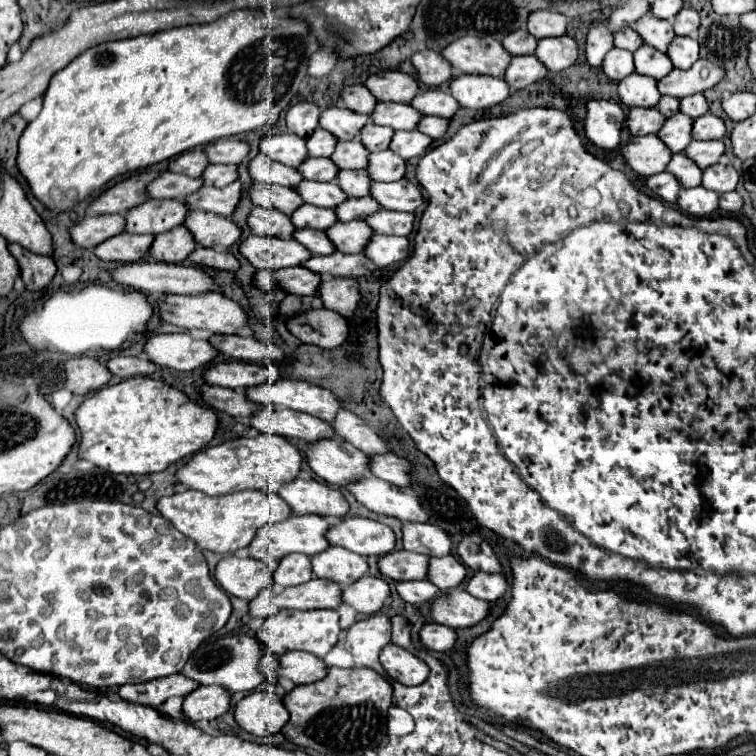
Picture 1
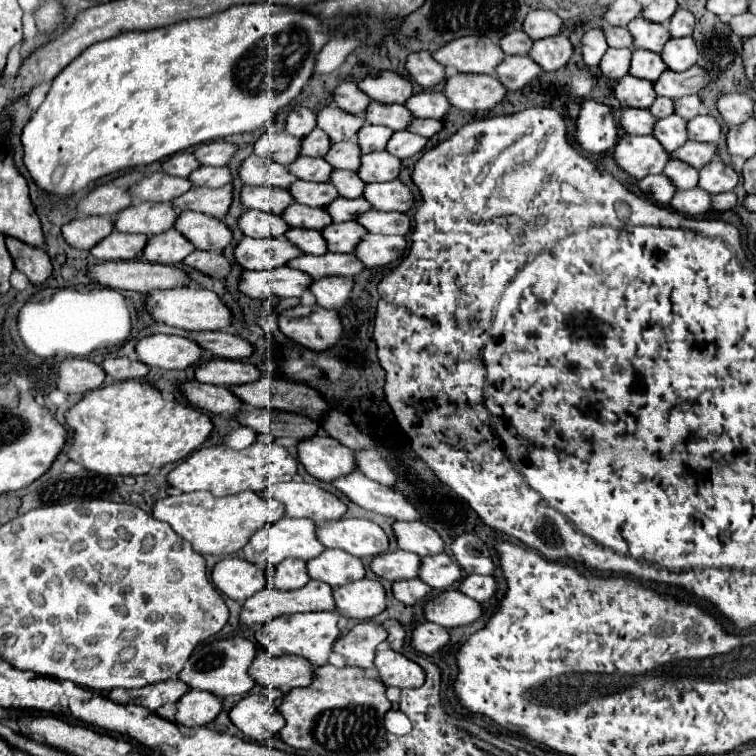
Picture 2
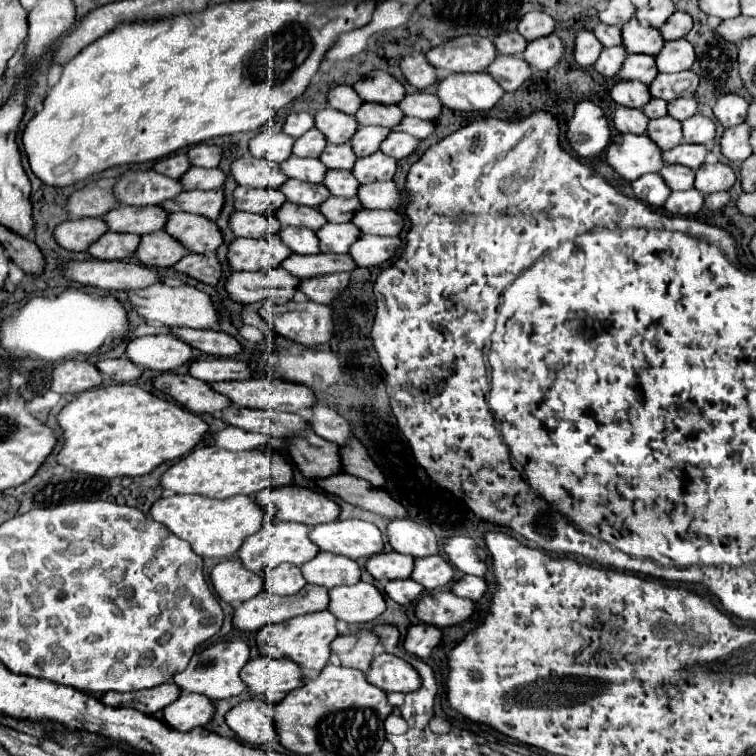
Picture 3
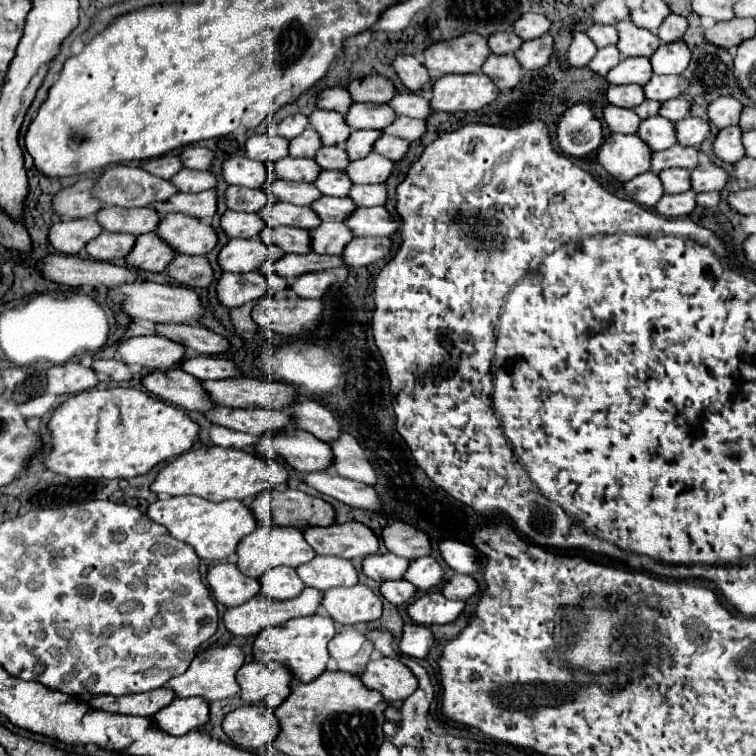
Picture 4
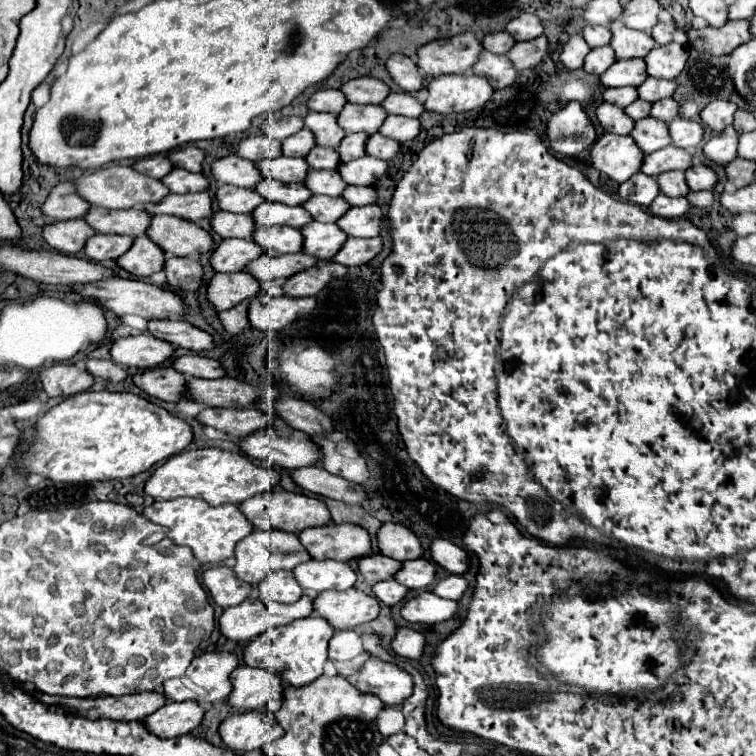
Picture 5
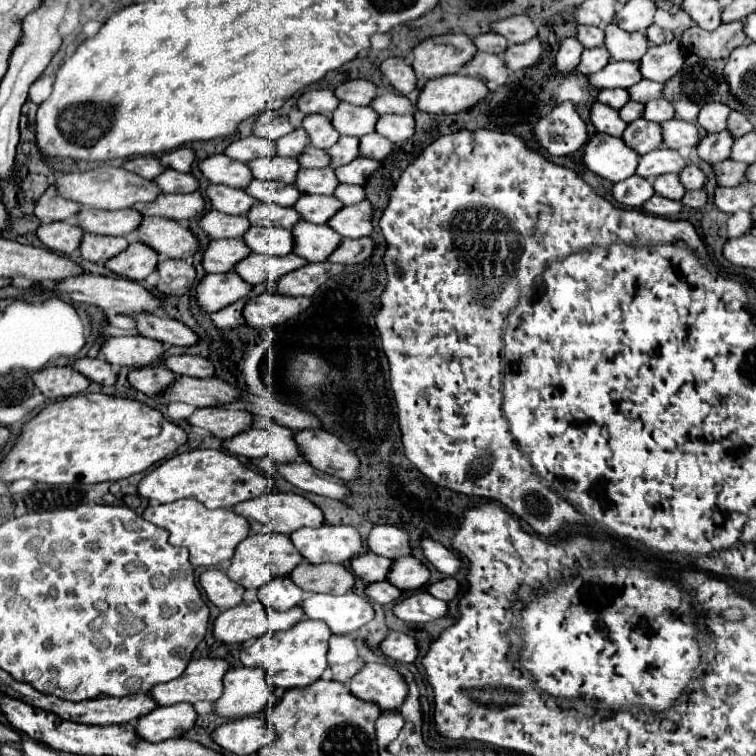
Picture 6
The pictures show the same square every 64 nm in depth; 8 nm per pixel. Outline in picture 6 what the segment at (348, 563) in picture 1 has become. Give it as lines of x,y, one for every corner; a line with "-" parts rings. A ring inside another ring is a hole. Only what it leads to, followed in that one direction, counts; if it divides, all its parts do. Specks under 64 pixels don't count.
298,564
290,574
290,580
308,592
318,594
344,594
352,590
354,576
342,564

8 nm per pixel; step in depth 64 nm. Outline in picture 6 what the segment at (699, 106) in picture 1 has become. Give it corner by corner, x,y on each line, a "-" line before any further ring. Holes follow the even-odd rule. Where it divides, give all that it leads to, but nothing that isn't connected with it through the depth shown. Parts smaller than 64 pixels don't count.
664,98
646,102
644,114
642,114
642,118
644,118
644,120
650,120
650,122
672,120
672,116
674,116
674,108
672,108
672,104
668,104
668,100
664,100

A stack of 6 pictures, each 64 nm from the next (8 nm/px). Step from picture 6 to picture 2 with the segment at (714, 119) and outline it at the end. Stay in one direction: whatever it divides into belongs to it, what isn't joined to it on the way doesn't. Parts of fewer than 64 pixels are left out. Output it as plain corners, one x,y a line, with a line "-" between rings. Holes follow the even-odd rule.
724,94
718,98
718,112
726,124
736,126
752,116
752,100
746,94

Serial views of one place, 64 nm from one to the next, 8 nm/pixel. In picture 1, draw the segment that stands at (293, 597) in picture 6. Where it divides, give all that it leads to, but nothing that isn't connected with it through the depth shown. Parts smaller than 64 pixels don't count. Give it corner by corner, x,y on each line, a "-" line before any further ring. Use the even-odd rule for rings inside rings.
286,556
278,562
274,570
274,586
288,588
288,586
300,586
312,578
312,566
308,556

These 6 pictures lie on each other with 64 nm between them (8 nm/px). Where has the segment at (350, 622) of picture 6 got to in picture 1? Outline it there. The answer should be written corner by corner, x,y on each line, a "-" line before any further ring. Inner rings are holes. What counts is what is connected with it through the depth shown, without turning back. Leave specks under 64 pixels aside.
362,576
348,588
342,588
342,602
352,606
358,614
372,616
384,608
390,596
390,588
382,578

